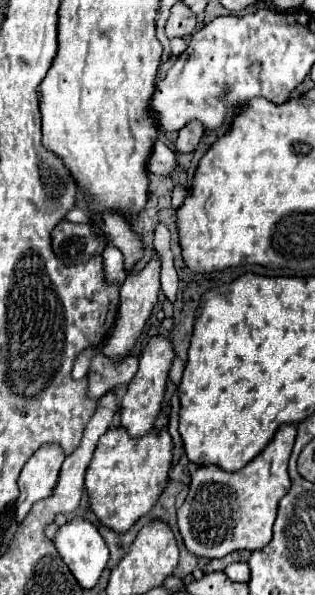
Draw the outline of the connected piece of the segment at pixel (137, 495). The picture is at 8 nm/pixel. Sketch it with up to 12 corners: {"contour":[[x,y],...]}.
{"contour":[[168,427],[108,429],[86,471],[94,515],[124,533],[168,483]]}

